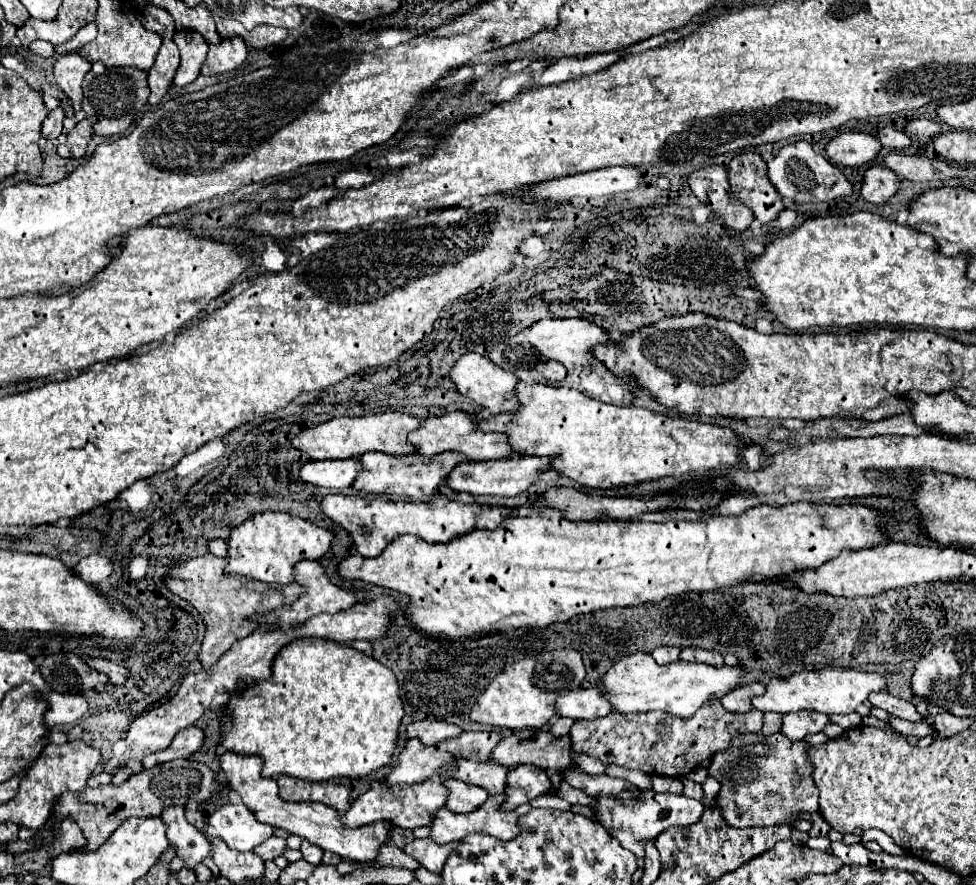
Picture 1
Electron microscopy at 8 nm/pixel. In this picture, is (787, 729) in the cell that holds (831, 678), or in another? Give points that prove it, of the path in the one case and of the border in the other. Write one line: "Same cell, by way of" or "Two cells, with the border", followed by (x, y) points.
Two cells, with the border (784, 716), (786, 714), (806, 710), (816, 711), (820, 714), (827, 714), (830, 716)

